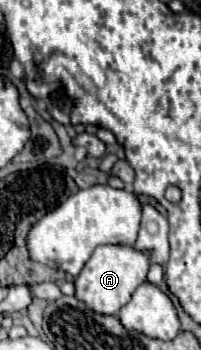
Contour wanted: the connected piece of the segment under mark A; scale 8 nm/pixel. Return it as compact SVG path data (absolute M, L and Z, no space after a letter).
M100 245L74 279L76 299L86 303L88 309L100 315L116 315L132 297L134 289L146 281L146 273L150 267L150 259L146 251L136 251L132 247L116 247L116 245Z

